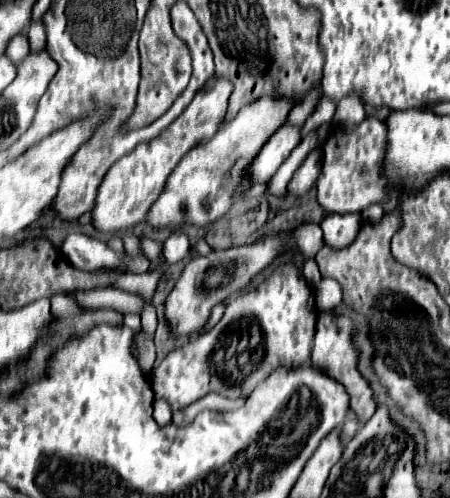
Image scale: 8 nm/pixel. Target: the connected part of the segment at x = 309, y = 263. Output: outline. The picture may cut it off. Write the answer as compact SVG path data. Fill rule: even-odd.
M308 258L308 260L304 262L302 274L304 274L304 278L306 278L310 284L316 284L316 280L320 280L320 278L322 278L322 276L320 276L320 272L318 272L318 264L316 264L316 260L314 260L314 258Z

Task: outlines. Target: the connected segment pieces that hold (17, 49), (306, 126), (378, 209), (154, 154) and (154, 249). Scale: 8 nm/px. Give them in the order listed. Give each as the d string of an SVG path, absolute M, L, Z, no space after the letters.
M26 32L16 34L16 36L10 40L8 48L6 48L6 56L8 56L14 64L20 64L28 54L30 54L30 42L28 42Z
M322 96L320 102L318 102L318 106L316 106L316 110L314 110L314 114L302 125L302 137L305 137L308 132L316 130L318 126L330 124L332 118L334 118L334 110L336 110L336 102L332 102L330 98L324 98L324 96Z
M381 204L370 205L364 212L362 212L362 218L364 221L371 223L377 223L380 221L384 213Z
M210 78L200 92L194 96L194 100L186 106L186 110L156 138L150 142L138 144L136 150L132 150L128 156L120 158L112 168L106 172L94 206L92 224L100 232L116 232L124 228L134 228L136 224L144 222L148 214L148 206L156 202L160 190L164 190L164 182L168 180L168 174L176 168L180 158L196 146L202 138L212 138L216 134L218 126L224 122L226 110L228 110L228 98L232 94L232 84L226 78Z
M140 238L140 250L142 254L152 262L158 258L158 254L162 252L162 242L152 240L152 238Z

